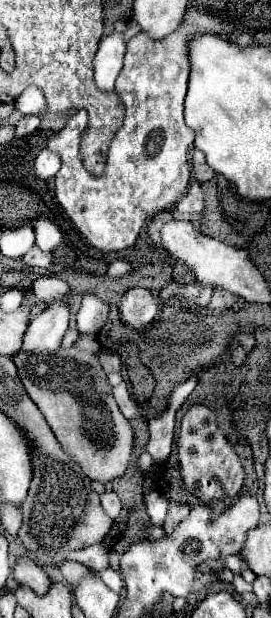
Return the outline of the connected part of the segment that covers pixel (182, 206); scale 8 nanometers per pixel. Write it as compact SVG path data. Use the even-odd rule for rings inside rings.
M197 181L189 187L189 193L177 203L177 211L181 213L201 213L203 211L203 191Z

